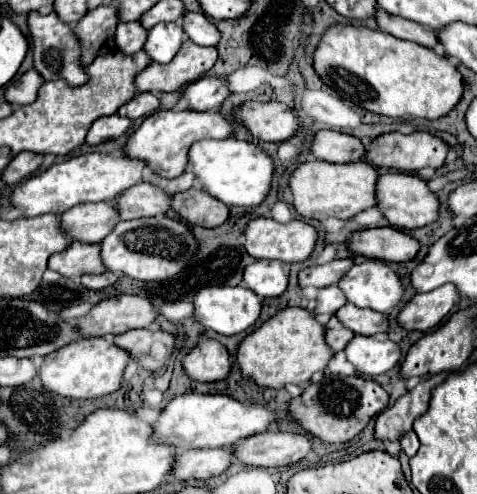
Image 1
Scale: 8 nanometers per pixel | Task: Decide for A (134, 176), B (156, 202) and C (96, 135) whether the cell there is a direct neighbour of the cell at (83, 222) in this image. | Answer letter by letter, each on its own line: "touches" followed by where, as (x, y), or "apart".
A: touches (88, 202)
B: touches (117, 206)
C: apart

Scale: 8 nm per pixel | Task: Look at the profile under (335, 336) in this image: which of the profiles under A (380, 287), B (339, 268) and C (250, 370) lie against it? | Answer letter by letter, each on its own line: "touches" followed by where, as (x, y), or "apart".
A: apart
B: apart
C: touches (326, 341)

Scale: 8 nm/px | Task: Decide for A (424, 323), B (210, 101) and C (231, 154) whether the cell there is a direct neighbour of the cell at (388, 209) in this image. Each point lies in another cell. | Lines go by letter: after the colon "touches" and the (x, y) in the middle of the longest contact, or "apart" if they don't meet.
A: apart
B: apart
C: apart

